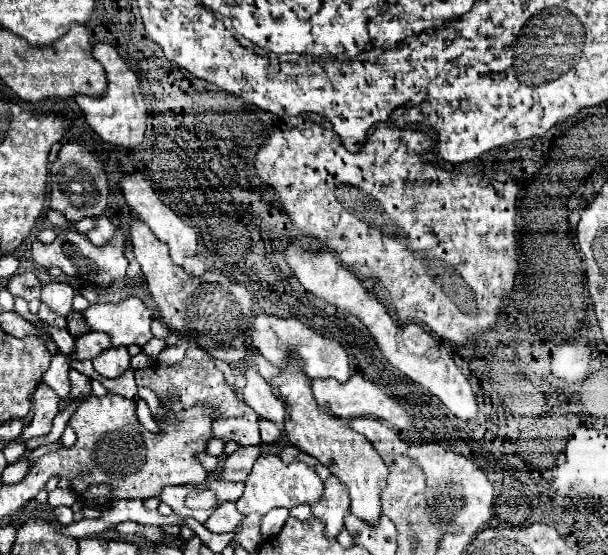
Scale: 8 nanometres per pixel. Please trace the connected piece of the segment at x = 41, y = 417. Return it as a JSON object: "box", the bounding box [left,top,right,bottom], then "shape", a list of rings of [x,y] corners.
{"box":[21,384,59,440],"shape":[[[39,384],[35,394],[33,394],[33,422],[21,432],[23,440],[35,438],[35,436],[43,436],[49,434],[51,430],[51,422],[59,412],[59,396],[47,386],[47,384]]]}

